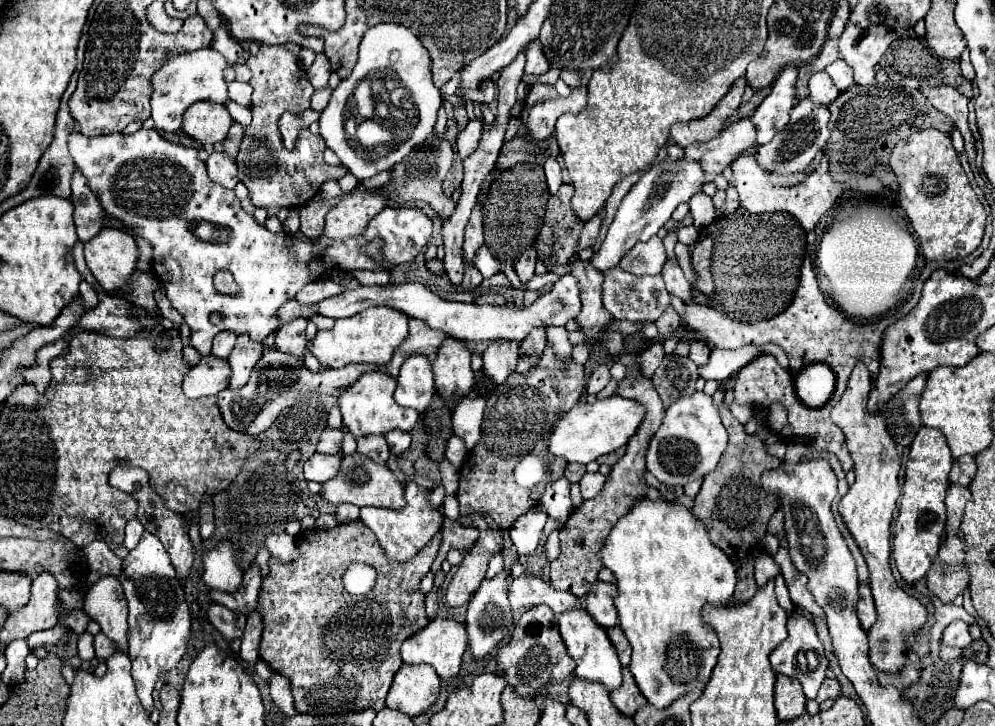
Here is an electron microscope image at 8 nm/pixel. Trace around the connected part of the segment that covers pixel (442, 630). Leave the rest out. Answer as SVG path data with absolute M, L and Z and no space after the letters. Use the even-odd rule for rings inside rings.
M435 617L421 631L417 631L415 635L411 635L409 639L403 641L401 657L405 663L429 663L435 667L439 677L449 679L459 673L461 655L465 653L465 649L467 649L467 633L465 633L463 623L457 623L453 619Z

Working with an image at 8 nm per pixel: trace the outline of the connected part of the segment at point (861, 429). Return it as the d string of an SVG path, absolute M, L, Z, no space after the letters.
M857 361L841 401L831 411L831 419L845 433L849 453L855 461L855 483L849 487L849 493L839 501L839 511L869 567L869 585L877 607L877 621L867 631L871 663L873 667L877 667L877 671L897 671L897 667L901 667L901 663L905 661L903 657L907 653L907 643L903 637L909 633L917 633L925 625L927 609L915 597L907 595L897 585L891 573L891 521L897 497L901 493L901 455L897 451L897 443L887 431L883 413L867 411L867 395L871 391L871 385L873 381L869 369L865 367L865 363Z

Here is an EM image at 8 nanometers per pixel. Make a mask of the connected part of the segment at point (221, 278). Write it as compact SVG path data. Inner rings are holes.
M217 271L215 277L213 277L213 283L215 283L215 289L221 291L221 293L237 291L237 287L231 283L231 273L229 271Z

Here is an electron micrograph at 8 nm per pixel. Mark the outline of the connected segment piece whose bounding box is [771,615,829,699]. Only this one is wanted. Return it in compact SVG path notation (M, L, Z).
M805 615L789 617L787 631L789 631L789 637L771 653L771 665L773 665L775 673L799 679L801 685L803 685L805 697L807 699L815 699L815 695L817 695L817 691L819 691L819 687L821 687L821 683L825 679L825 671L829 667L825 651L823 651L823 643L817 637L813 621L807 619Z

